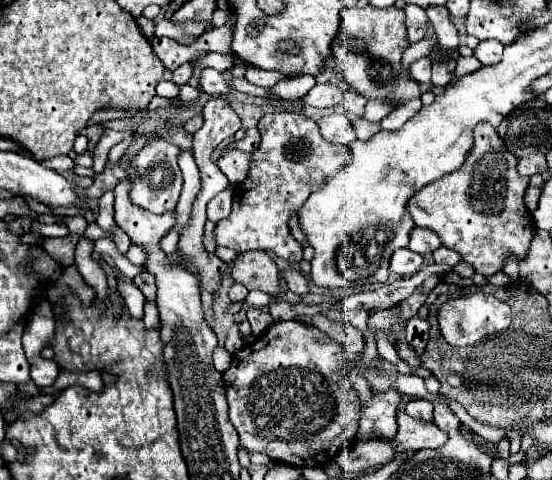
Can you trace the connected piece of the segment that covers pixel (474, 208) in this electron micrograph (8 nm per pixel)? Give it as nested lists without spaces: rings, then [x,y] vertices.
[[[478,124],[474,128],[474,148],[462,168],[416,192],[408,200],[406,210],[416,226],[436,232],[442,246],[456,250],[478,274],[492,276],[502,272],[510,256],[516,260],[526,256],[536,230],[524,204],[528,178],[520,176],[516,166],[518,158],[506,150],[496,130],[488,124]]]

